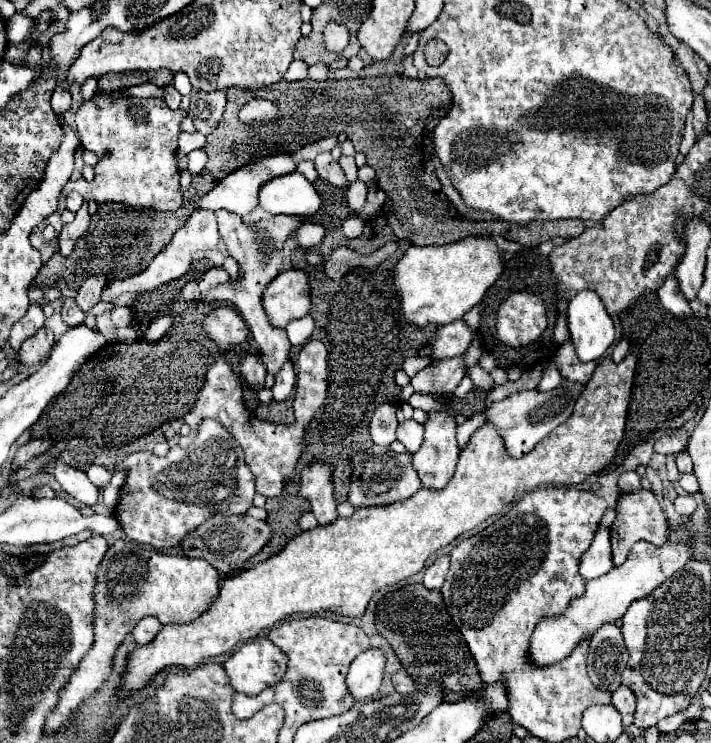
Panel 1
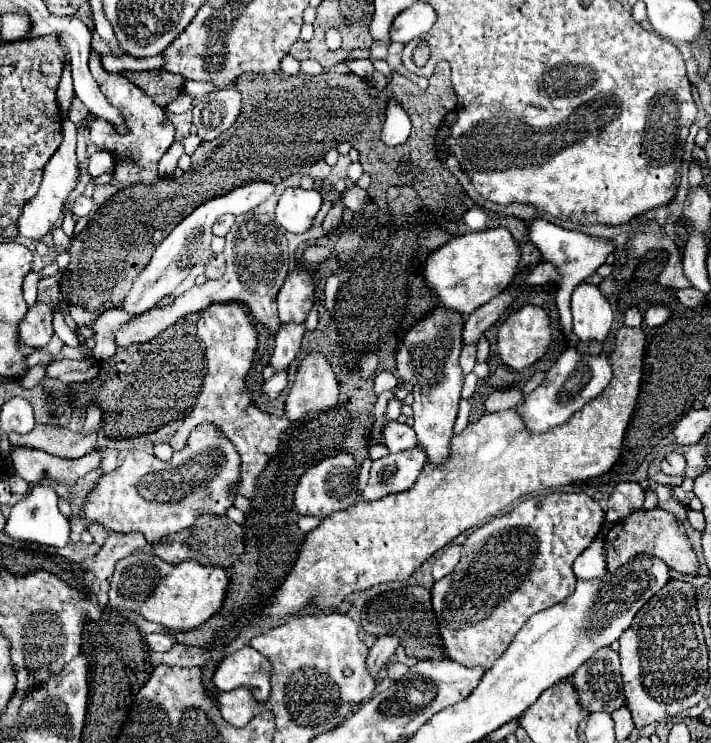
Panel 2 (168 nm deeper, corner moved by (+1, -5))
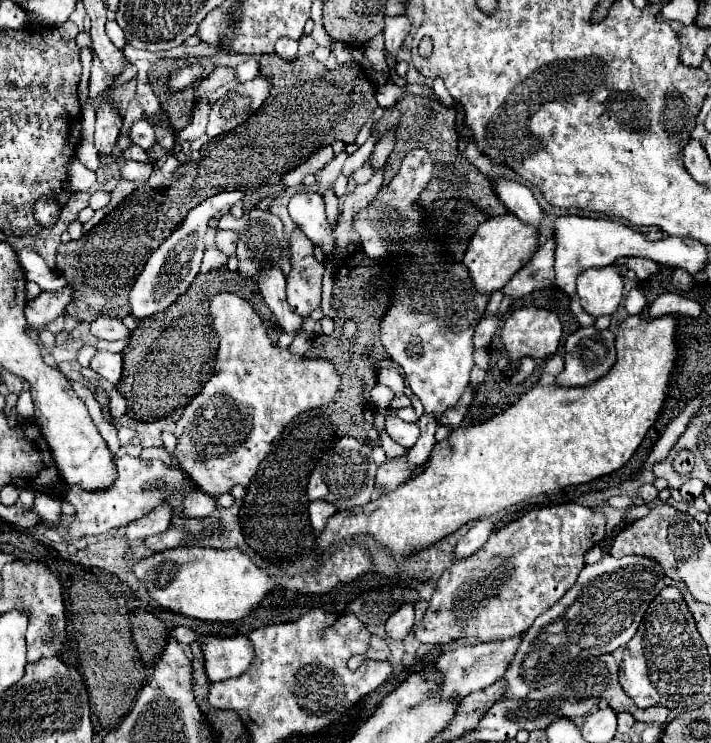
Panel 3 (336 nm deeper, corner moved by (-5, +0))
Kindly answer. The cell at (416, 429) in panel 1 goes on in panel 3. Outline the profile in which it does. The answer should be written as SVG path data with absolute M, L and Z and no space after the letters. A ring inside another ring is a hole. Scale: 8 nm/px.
M387 417L385 429L391 435L391 439L403 447L411 447L419 435L419 423L407 423L399 417Z

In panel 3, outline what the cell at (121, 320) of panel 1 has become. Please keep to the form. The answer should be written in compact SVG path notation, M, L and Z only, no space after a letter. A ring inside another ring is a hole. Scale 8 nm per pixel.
M223 191L223 193L217 193L209 199L205 199L193 211L189 211L189 215L181 221L181 225L151 253L149 261L145 263L137 281L133 283L133 287L129 291L129 305L131 305L133 317L143 319L153 313L165 311L189 289L189 285L193 283L193 279L199 273L199 265L201 265L203 251L205 251L205 233L209 229L209 221L217 213L221 213L221 211L233 207L237 201L245 199L247 195L249 195L247 191Z

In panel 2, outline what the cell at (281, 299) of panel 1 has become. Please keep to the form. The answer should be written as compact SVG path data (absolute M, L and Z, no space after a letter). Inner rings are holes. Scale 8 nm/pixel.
M305 266L287 274L277 294L277 310L283 324L305 322L309 310L313 308L313 290L315 286Z

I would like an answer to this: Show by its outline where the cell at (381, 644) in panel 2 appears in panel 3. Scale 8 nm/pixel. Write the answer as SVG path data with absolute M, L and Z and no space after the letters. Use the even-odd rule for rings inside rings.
M405 605L405 607L401 607L397 613L393 613L387 619L385 633L393 641L403 641L411 633L413 625L415 625L415 609L409 607L409 605Z

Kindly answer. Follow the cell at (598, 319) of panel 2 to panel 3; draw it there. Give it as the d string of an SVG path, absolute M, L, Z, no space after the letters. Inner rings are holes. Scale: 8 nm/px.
M615 265L585 271L585 275L577 279L577 295L591 317L599 319L603 315L613 315L623 301L623 277Z

